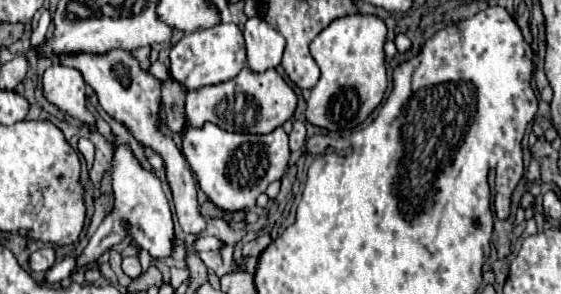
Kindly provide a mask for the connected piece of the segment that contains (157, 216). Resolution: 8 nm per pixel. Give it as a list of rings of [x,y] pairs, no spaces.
[[[114,143],[114,155],[112,155],[110,175],[112,175],[112,189],[114,189],[114,209],[102,221],[102,225],[96,229],[96,233],[92,235],[90,243],[86,245],[86,249],[76,257],[76,269],[74,269],[74,273],[86,269],[104,251],[110,251],[114,245],[118,245],[126,237],[122,221],[130,223],[130,235],[132,235],[134,243],[138,247],[146,249],[156,259],[170,257],[172,251],[174,251],[174,247],[176,247],[172,213],[170,213],[168,199],[166,199],[166,195],[162,191],[162,185],[160,185],[158,177],[152,171],[148,171],[148,169],[144,169],[140,165],[140,161],[134,157],[134,153],[132,153],[132,149],[128,145]]]

